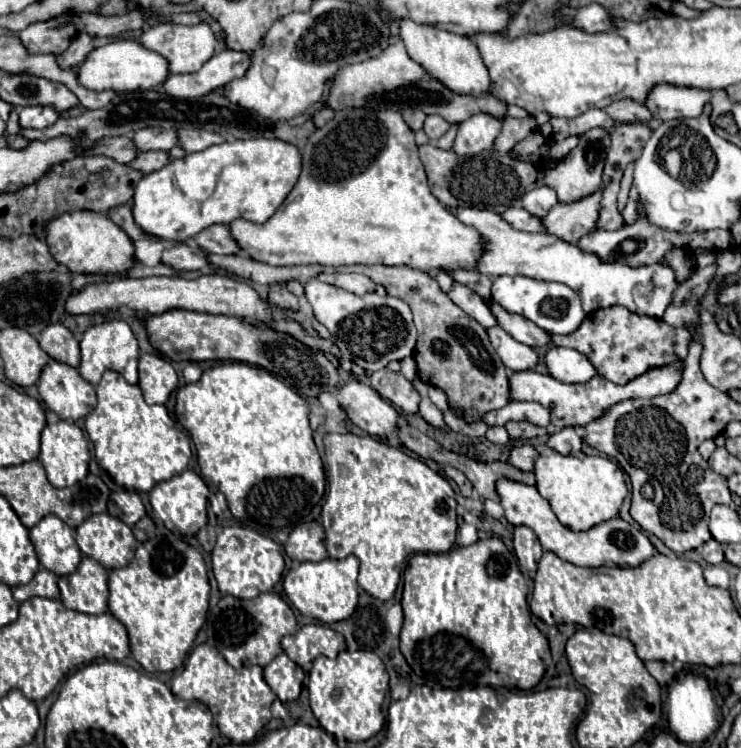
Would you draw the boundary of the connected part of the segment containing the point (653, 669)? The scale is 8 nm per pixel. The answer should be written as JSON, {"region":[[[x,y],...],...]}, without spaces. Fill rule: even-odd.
{"region":[[[645,661],[645,667],[657,679],[657,683],[661,687],[671,683],[673,677],[675,677],[675,669],[673,669],[671,663],[665,663],[665,661]]]}

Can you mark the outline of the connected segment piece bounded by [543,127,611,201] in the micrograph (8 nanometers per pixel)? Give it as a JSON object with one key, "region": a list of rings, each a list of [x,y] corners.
{"region":[[[595,127],[585,131],[583,135],[579,135],[579,145],[573,151],[569,151],[553,171],[545,175],[543,185],[553,187],[557,191],[559,201],[577,201],[579,197],[591,193],[591,189],[599,189],[603,185],[601,177],[603,177],[603,167],[605,167],[609,147],[611,147],[611,135],[607,129]]]}

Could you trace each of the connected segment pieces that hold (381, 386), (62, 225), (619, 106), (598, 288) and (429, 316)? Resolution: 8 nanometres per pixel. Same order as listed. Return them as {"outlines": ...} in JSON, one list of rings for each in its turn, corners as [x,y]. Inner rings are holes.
{"outlines":[[[[379,369],[371,377],[371,387],[387,401],[391,401],[395,407],[399,407],[403,413],[419,413],[419,401],[421,395],[413,387],[411,381],[403,377],[403,373],[393,373],[389,369]]],[[[79,209],[61,213],[45,225],[45,243],[57,263],[77,273],[119,273],[123,275],[133,263],[133,243],[107,215]]],[[[615,101],[615,105],[609,105],[605,109],[617,123],[651,123],[653,115],[645,105],[639,105],[635,101]]],[[[455,209],[455,215],[473,225],[487,239],[487,253],[479,259],[477,271],[489,277],[499,275],[523,275],[547,283],[563,283],[579,293],[583,301],[583,311],[593,313],[601,307],[623,305],[637,315],[647,315],[661,319],[665,309],[673,301],[673,293],[681,285],[673,267],[659,261],[653,265],[631,267],[627,263],[615,261],[607,263],[595,253],[583,251],[577,243],[567,243],[551,233],[525,233],[513,229],[499,213],[481,211],[481,209]]],[[[373,265],[367,267],[367,277],[375,283],[381,283],[389,295],[403,299],[415,317],[417,327],[417,347],[415,347],[415,363],[419,369],[419,377],[427,385],[441,387],[451,405],[465,409],[465,421],[479,421],[483,413],[491,409],[499,409],[509,401],[509,385],[507,371],[495,349],[491,349],[487,331],[471,317],[463,313],[435,283],[435,279],[427,273],[419,273],[419,269],[399,269],[399,267],[383,267]]]]}

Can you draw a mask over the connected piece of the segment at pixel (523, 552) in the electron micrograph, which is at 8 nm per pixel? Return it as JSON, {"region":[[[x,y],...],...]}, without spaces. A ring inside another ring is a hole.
{"region":[[[525,525],[515,527],[515,531],[513,531],[513,549],[515,549],[515,555],[519,559],[519,565],[533,575],[535,569],[537,569],[537,563],[541,559],[541,553],[543,553],[537,535]]]}

